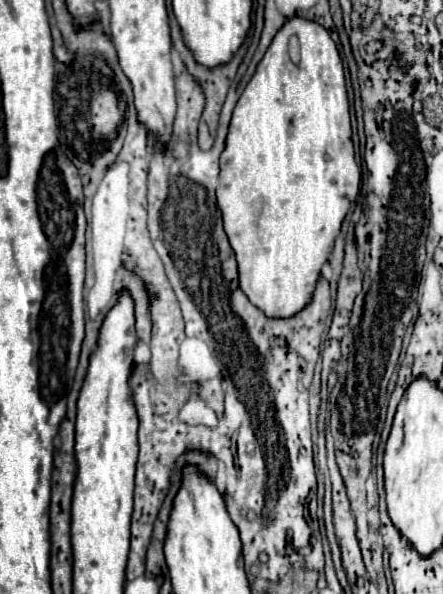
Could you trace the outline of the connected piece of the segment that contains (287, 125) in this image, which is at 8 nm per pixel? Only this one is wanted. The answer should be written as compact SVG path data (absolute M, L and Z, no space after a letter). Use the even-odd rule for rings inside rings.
M298 16L286 20L286 24L274 36L264 58L260 60L252 80L248 82L248 86L244 88L242 96L236 102L236 108L234 108L234 114L230 120L230 128L228 128L228 136L224 142L224 150L220 154L220 178L218 178L218 188L216 188L216 198L218 198L218 208L222 212L224 232L228 234L228 240L230 240L230 246L232 246L232 252L234 252L236 264L238 264L240 288L244 290L248 300L258 310L268 314L268 318L292 318L292 314L298 314L300 310L304 310L304 306L308 306L308 302L312 300L312 290L316 288L316 282L320 278L320 268L324 266L324 262L328 262L334 240L342 226L342 220L346 218L350 206L354 204L354 200L360 192L360 168L354 160L354 144L352 144L352 128L350 128L350 110L348 108L350 106L348 106L348 94L346 94L344 68L342 68L338 48L332 42L330 34L320 24L298 18ZM290 36L298 36L298 42L300 42L300 62L298 64L294 64L288 56Z

